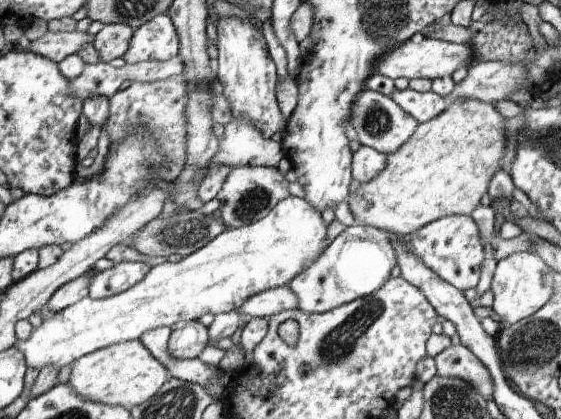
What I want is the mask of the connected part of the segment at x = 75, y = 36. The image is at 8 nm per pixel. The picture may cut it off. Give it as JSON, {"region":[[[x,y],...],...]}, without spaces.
{"region":[[[47,32],[36,41],[30,41],[24,51],[42,55],[56,64],[67,59],[72,54],[79,53],[88,43],[93,43],[94,36],[88,33],[72,32]]]}

